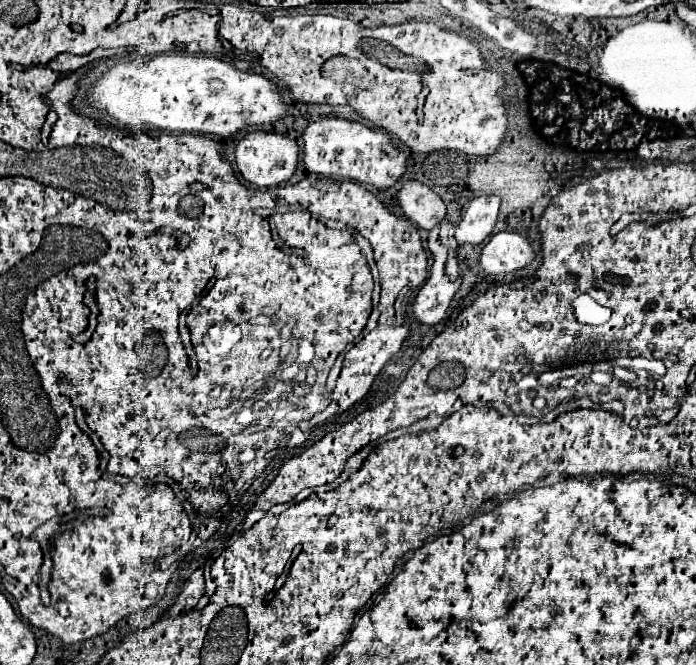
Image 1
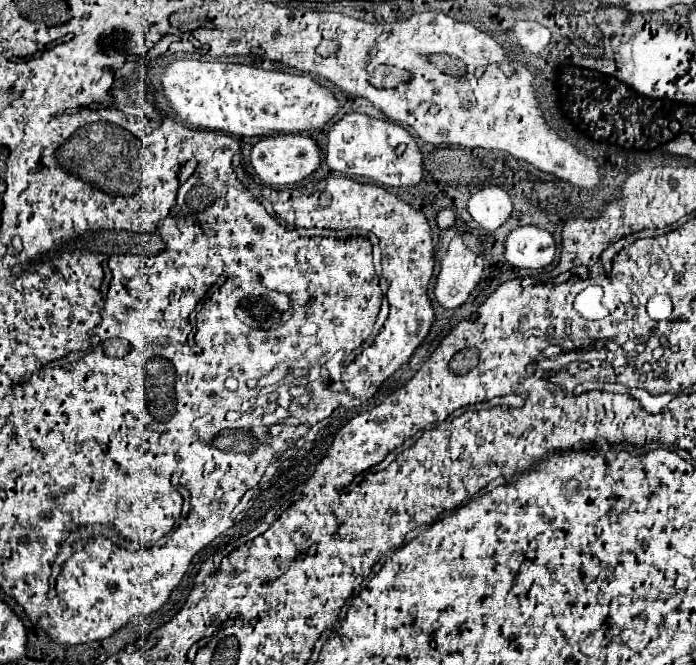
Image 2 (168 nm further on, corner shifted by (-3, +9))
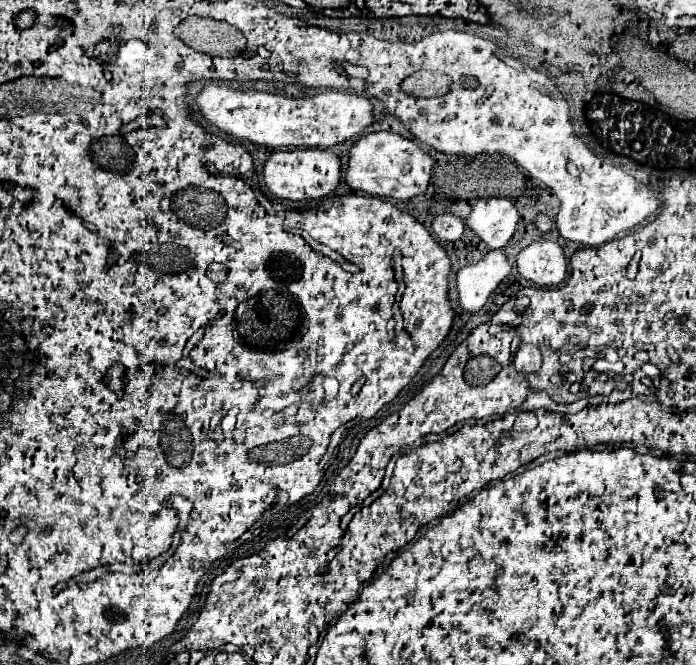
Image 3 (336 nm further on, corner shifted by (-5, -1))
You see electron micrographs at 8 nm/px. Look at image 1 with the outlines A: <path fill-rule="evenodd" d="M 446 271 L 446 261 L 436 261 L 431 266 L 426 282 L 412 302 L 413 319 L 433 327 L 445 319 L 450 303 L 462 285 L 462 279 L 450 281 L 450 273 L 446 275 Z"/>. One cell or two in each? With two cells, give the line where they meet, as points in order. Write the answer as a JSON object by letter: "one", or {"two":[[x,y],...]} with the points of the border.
{"A":"one"}

